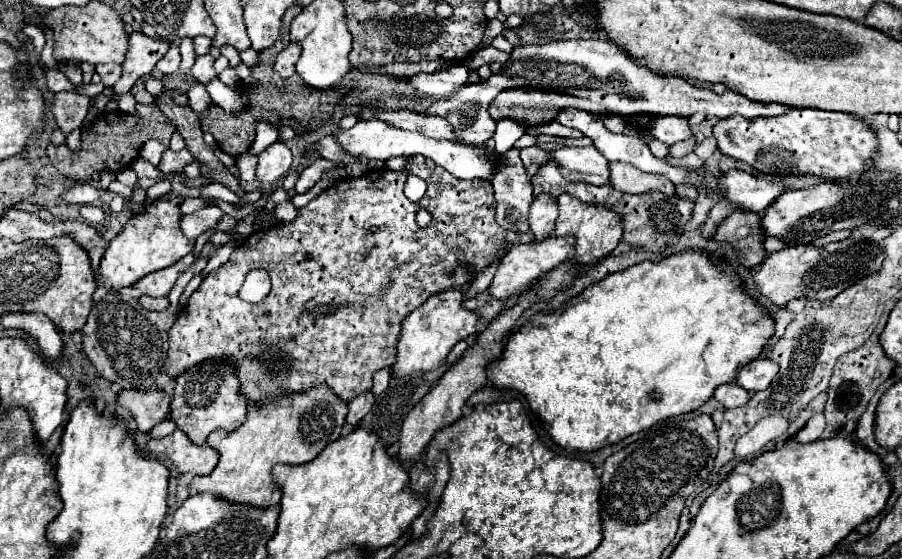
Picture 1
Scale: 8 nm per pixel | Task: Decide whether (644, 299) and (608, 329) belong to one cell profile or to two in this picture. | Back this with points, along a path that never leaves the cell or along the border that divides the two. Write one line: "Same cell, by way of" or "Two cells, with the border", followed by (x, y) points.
Same cell, by way of (647, 313), (617, 328)

